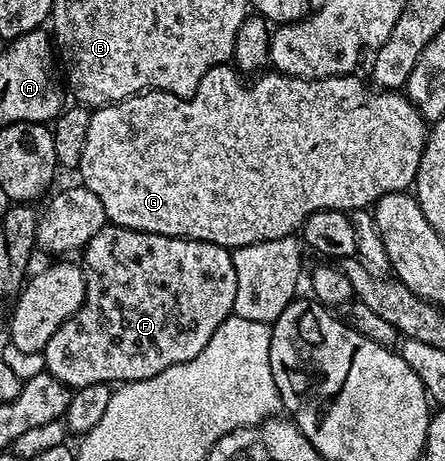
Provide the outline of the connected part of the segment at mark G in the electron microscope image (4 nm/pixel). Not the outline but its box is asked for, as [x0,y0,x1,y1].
[78,64,429,248]

